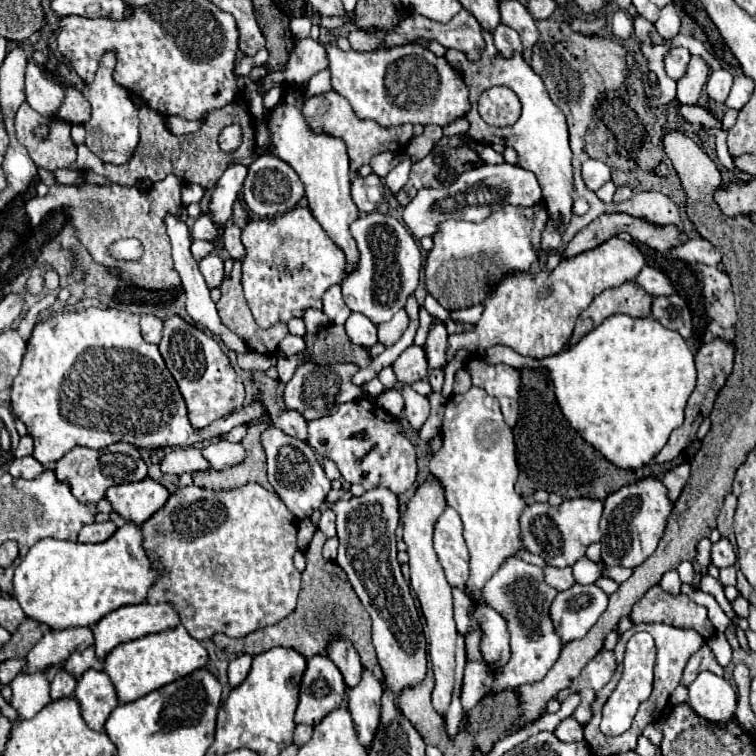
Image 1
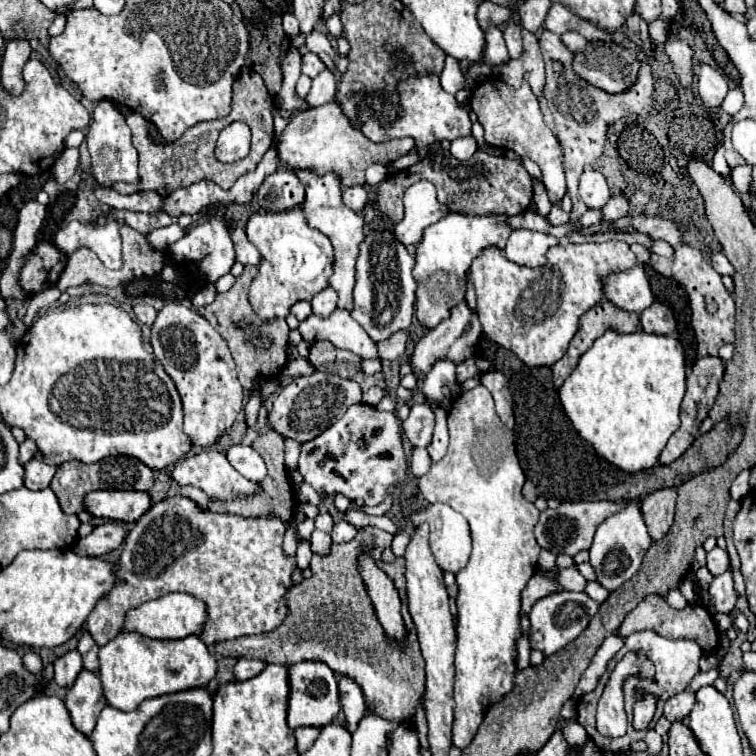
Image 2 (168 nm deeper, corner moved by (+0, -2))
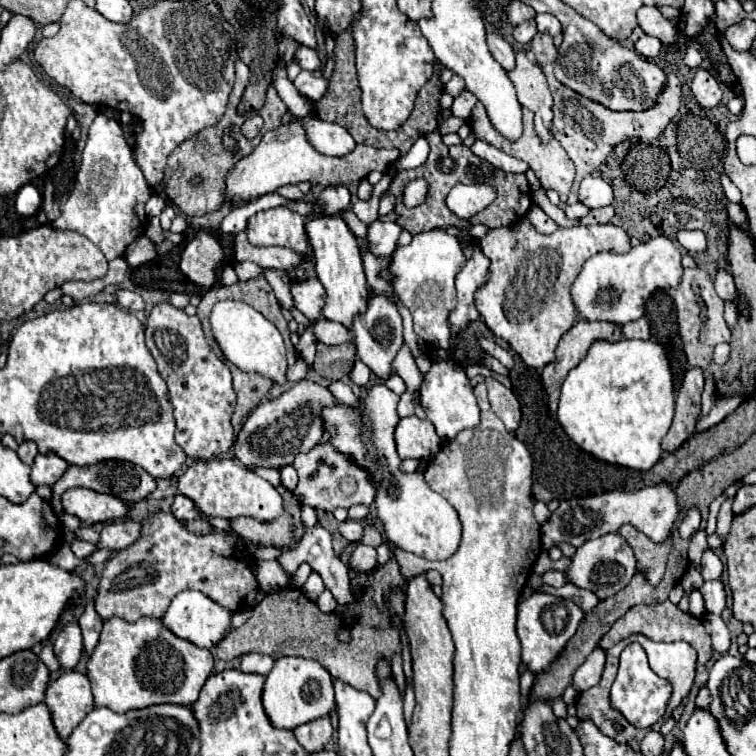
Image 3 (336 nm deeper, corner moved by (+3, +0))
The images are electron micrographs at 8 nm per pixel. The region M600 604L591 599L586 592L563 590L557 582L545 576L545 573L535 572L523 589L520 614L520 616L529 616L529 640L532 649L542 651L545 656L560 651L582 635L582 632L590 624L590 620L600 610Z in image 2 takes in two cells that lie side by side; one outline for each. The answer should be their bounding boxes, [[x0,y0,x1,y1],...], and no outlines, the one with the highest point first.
[[520,571,563,616],[529,591,600,656]]

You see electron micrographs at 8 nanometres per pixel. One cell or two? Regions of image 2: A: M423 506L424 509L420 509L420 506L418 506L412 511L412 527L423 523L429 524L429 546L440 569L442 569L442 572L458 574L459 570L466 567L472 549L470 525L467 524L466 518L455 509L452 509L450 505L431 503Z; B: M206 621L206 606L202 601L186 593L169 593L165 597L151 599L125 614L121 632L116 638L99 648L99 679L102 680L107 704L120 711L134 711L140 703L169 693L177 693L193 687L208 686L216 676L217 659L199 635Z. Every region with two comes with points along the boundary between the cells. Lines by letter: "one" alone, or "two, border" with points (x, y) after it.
A: one
B: two, border (121, 632), (140, 632), (149, 638), (157, 639), (181, 638), (190, 634), (198, 636)

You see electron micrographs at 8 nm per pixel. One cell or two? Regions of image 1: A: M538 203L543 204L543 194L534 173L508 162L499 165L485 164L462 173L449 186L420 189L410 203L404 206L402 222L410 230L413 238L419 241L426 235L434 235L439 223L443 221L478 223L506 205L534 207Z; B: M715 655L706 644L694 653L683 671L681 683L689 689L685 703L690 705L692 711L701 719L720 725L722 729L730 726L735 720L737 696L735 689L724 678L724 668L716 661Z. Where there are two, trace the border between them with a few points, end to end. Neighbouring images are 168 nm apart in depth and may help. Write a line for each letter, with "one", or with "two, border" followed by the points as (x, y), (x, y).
A: one
B: two, border (723, 677), (709, 670), (703, 670), (687, 686)

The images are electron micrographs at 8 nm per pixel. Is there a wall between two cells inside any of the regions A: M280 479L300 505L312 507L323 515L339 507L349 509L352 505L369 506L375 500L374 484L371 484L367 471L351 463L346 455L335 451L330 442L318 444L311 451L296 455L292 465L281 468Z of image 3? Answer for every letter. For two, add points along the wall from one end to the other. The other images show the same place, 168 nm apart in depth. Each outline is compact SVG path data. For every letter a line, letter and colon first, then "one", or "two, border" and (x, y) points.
A: two, border (291, 466), (295, 469), (297, 476), (297, 484), (293, 491)

